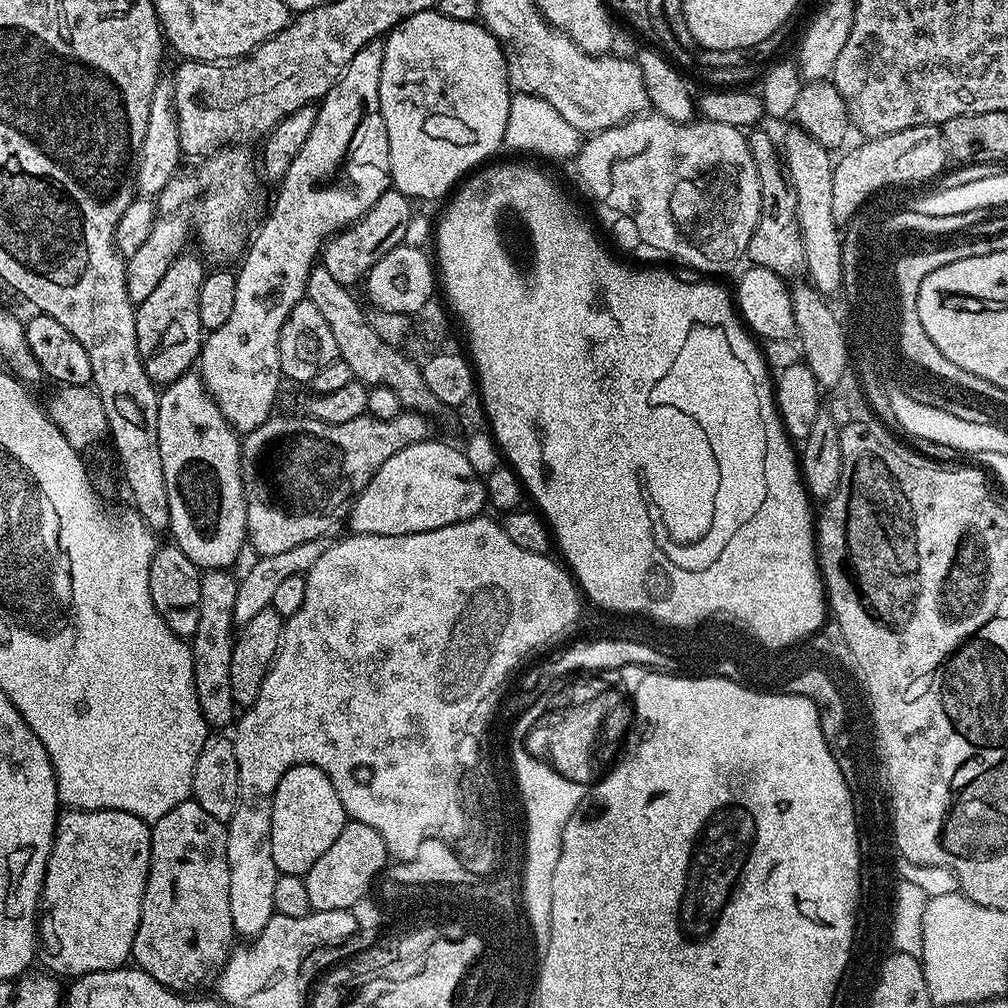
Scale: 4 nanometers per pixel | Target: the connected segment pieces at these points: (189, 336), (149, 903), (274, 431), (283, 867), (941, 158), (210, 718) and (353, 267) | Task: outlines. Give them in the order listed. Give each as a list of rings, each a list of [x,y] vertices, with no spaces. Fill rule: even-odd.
[[[185,250],[174,258],[170,270],[162,274],[162,282],[150,290],[150,298],[136,304],[138,354],[146,374],[157,386],[167,386],[183,376],[199,361],[202,347],[202,329],[198,318],[198,290],[206,267],[192,250]]]
[[[191,798],[155,820],[151,829],[148,881],[131,959],[163,988],[192,994],[219,973],[234,947],[226,858],[228,829],[225,821],[206,814]]]
[[[407,410],[400,411],[399,414],[389,420],[379,420],[377,416],[365,414],[345,424],[322,422],[307,414],[301,414],[301,416],[280,416],[280,414],[274,414],[266,422],[262,422],[262,426],[258,426],[254,431],[247,433],[242,440],[240,461],[244,472],[244,497],[246,498],[246,522],[248,523],[246,540],[250,548],[256,551],[255,555],[261,557],[281,554],[283,551],[293,549],[294,546],[301,546],[302,543],[310,542],[311,540],[319,541],[323,537],[323,532],[328,528],[328,524],[324,519],[331,512],[338,511],[344,503],[345,507],[353,497],[362,491],[370,482],[370,478],[374,478],[374,474],[382,466],[382,462],[386,462],[386,458],[394,458],[394,454],[398,454],[398,450],[406,450],[406,446],[429,439],[428,424],[430,424],[429,417],[421,416],[419,412],[409,412]]]
[[[299,764],[286,770],[286,774],[282,774],[278,782],[278,790],[272,796],[272,825],[268,835],[277,873],[303,876],[310,870],[310,866],[314,866],[314,862],[318,862],[318,858],[322,858],[322,854],[326,854],[326,850],[330,850],[334,838],[342,834],[345,823],[344,807],[325,772],[312,764]]]
[[[933,124],[908,127],[892,135],[871,137],[848,151],[833,165],[833,217],[836,224],[847,225],[867,200],[886,186],[935,179],[944,169],[948,147],[943,131]]]
[[[208,570],[200,577],[202,606],[198,613],[198,630],[190,637],[194,662],[194,686],[198,706],[209,729],[224,730],[237,719],[238,709],[234,694],[230,694],[230,654],[234,639],[234,600],[238,593],[237,577],[228,570]]]
[[[389,190],[370,206],[370,210],[361,220],[347,228],[340,229],[322,248],[322,266],[330,270],[330,275],[345,286],[356,286],[363,281],[368,272],[390,250],[399,248],[406,238],[406,226],[410,226],[410,218],[414,215],[414,204],[409,197],[398,191]]]

